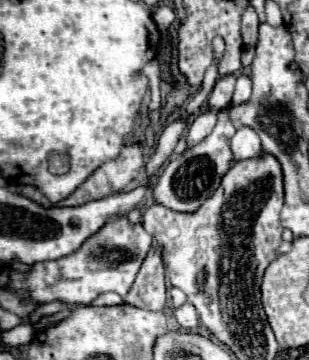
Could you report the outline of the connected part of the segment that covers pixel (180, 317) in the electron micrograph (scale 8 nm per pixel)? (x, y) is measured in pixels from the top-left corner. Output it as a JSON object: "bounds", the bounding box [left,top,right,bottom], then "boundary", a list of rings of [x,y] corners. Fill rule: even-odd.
{"bounds":[176,304,198,330],"boundary":[[[182,304],[180,308],[176,308],[176,320],[178,320],[178,324],[182,326],[182,328],[186,328],[186,330],[194,330],[194,328],[198,328],[198,312],[196,312],[196,308],[192,306],[192,304]]]}

